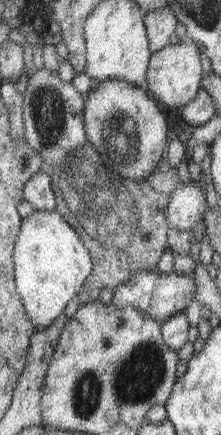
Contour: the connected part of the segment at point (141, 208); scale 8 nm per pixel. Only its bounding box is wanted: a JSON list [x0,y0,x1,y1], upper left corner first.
[51,145,181,304]

